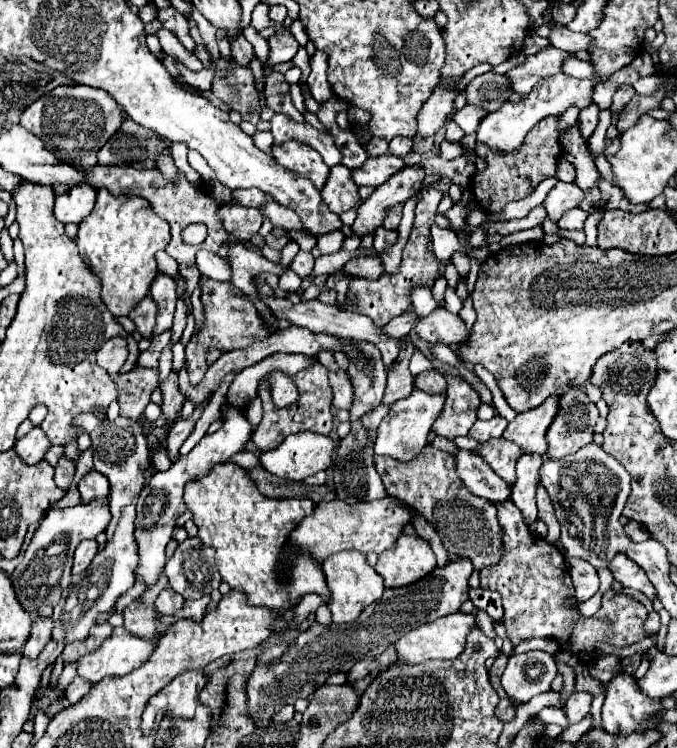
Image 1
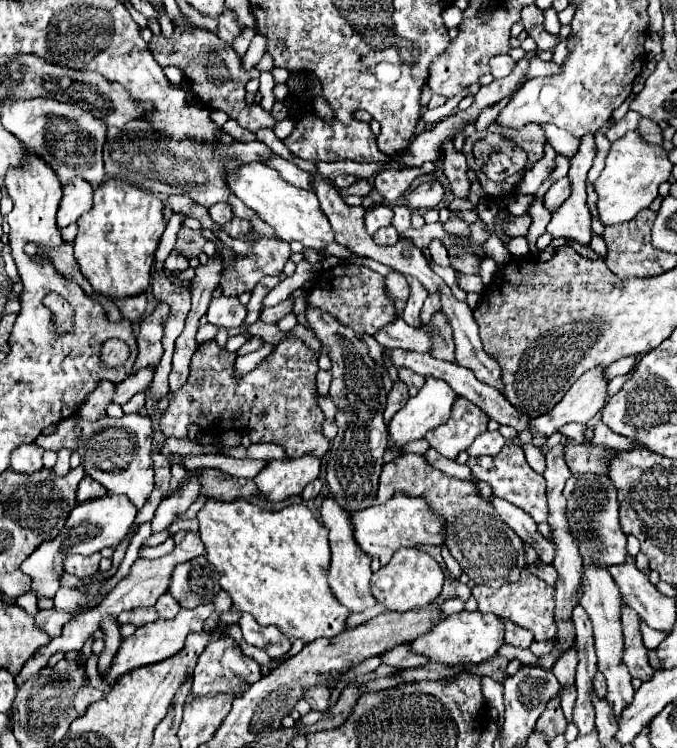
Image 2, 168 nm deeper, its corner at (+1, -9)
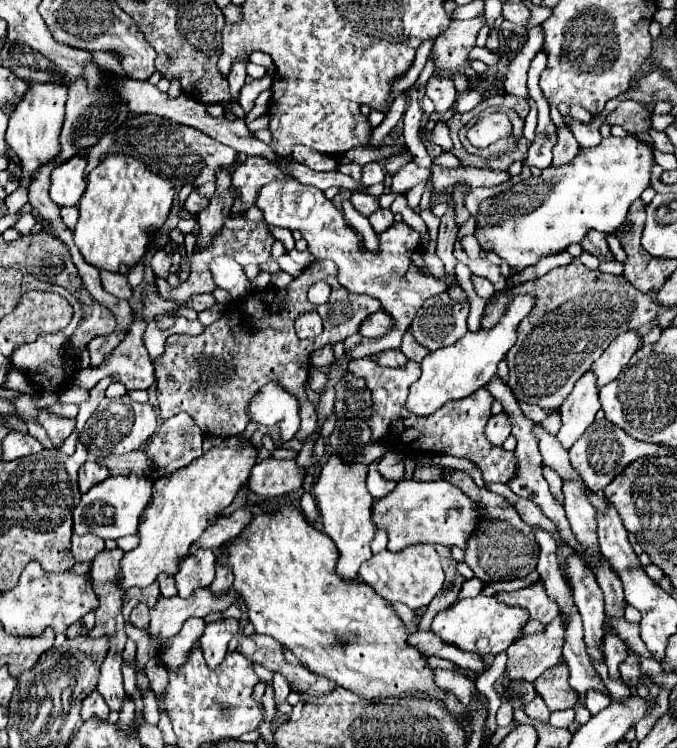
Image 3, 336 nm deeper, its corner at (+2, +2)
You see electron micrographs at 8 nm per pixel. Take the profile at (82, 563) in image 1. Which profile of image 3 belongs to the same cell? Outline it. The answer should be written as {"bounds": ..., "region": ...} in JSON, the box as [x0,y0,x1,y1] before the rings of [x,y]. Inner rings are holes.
{"bounds":[70,532,104,562],"region":[[[90,532],[82,534],[82,536],[74,534],[70,550],[72,550],[76,562],[92,562],[94,556],[104,550],[104,540],[96,534],[90,534]]]}

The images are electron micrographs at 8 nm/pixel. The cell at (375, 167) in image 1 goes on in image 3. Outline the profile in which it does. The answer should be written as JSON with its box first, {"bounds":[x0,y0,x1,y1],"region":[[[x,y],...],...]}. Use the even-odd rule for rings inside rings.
{"bounds":[390,162,430,194],"region":[[[414,162],[402,166],[394,176],[392,176],[392,184],[390,190],[394,194],[408,194],[416,184],[420,184],[422,180],[430,178],[430,170],[428,168],[420,168]]]}

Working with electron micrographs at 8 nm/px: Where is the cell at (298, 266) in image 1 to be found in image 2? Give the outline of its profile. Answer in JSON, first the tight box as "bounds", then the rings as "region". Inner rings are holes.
{"bounds":[305,301,387,513],"region":[[[307,301],[305,311],[307,323],[311,331],[319,337],[323,347],[329,349],[331,357],[331,397],[337,405],[335,423],[339,427],[337,437],[331,441],[329,451],[323,455],[325,463],[325,481],[329,485],[331,499],[349,513],[367,509],[375,505],[377,497],[377,481],[383,467],[381,451],[385,447],[385,401],[387,393],[381,381],[381,371],[375,359],[369,355],[369,347],[363,339],[355,335],[355,331],[323,309],[313,307]]]}

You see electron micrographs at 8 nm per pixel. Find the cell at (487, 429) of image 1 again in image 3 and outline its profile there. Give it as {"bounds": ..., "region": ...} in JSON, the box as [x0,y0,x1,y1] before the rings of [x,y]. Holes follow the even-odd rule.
{"bounds":[486,410,512,446],"region":[[[502,410],[500,414],[492,416],[492,420],[488,422],[486,436],[488,436],[488,440],[492,440],[492,444],[502,446],[502,442],[510,436],[510,430],[512,430],[512,424],[508,420],[508,414]]]}

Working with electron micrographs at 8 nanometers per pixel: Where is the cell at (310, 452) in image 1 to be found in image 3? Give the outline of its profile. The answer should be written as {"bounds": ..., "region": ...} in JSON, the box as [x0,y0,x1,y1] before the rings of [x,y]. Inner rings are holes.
{"bounds":[248,460,304,496],"region":[[[262,460],[254,464],[248,488],[258,496],[282,496],[302,488],[304,470],[296,468],[296,460]]]}

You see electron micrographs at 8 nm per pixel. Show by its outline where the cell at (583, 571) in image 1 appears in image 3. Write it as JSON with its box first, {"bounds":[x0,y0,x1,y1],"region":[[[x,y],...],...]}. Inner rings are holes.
{"bounds":[586,690,612,714],"region":[[[588,690],[588,692],[586,692],[586,708],[588,708],[592,714],[604,710],[610,702],[612,702],[612,698],[610,698],[604,690]]]}

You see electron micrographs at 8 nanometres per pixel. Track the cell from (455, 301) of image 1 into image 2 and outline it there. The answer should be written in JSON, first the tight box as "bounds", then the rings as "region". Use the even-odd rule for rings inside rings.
{"bounds":[392,205,411,235],"region":[[[396,205],[393,208],[394,216],[392,225],[395,227],[399,235],[403,234],[405,229],[411,227],[411,210],[404,205]]]}

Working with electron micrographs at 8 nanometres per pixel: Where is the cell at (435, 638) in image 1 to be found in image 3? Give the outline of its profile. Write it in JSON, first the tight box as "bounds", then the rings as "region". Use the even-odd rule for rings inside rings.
{"bounds":[432,596,528,656],"region":[[[476,596],[458,600],[448,612],[440,612],[436,620],[432,622],[432,632],[438,634],[444,642],[458,646],[464,652],[474,652],[480,656],[496,656],[508,648],[508,644],[516,642],[522,636],[522,628],[528,622],[526,608],[508,606],[504,602],[498,602],[494,596]]]}

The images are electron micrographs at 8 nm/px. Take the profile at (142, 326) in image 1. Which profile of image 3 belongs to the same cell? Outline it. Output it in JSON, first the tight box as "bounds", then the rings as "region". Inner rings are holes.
{"bounds":[100,270,132,300],"region":[[[100,270],[100,280],[102,280],[102,286],[106,292],[118,296],[118,298],[124,298],[124,300],[130,300],[132,296],[132,288],[128,286],[128,280],[126,276],[120,276],[116,272],[108,272],[108,270]]]}

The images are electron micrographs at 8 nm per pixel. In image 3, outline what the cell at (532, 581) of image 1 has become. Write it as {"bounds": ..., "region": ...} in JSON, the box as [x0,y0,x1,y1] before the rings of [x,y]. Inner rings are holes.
{"bounds":[496,582,559,625],"region":[[[536,582],[534,586],[528,586],[524,590],[516,590],[516,592],[498,592],[496,598],[510,606],[524,606],[530,612],[530,618],[540,620],[545,625],[552,622],[559,614],[556,602],[548,600],[544,586],[540,582]]]}

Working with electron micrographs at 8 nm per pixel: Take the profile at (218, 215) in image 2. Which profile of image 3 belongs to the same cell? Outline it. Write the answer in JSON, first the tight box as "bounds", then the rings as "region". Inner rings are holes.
{"bounds":[182,190,208,214],"region":[[[196,190],[186,198],[186,202],[184,202],[184,206],[182,206],[182,210],[186,210],[186,212],[190,212],[190,214],[198,214],[202,208],[206,208],[208,206],[208,198],[202,198]]]}

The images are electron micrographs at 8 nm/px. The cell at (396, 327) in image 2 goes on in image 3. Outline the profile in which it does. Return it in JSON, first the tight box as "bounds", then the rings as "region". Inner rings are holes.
{"bounds":[360,312,390,338],"region":[[[374,312],[370,314],[362,324],[360,324],[360,334],[362,336],[370,336],[370,338],[376,338],[376,336],[384,336],[384,332],[388,332],[390,328],[390,320],[388,320],[388,314],[386,312]]]}

